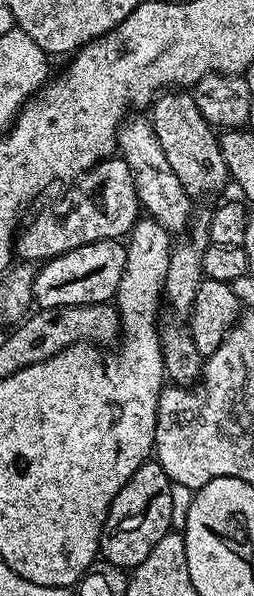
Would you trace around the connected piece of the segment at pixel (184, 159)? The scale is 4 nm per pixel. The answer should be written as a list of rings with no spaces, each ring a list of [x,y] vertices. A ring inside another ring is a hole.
[[[170,90],[161,94],[152,103],[149,121],[173,172],[177,175],[177,180],[181,181],[181,186],[188,195],[198,198],[213,194],[228,184],[230,175],[221,154],[218,133],[201,116],[192,93]]]

